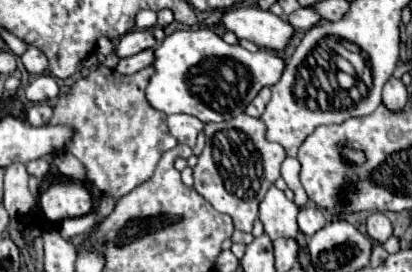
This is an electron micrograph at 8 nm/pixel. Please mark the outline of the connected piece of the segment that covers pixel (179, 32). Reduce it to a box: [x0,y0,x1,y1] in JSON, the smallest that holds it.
[146,29,284,123]

